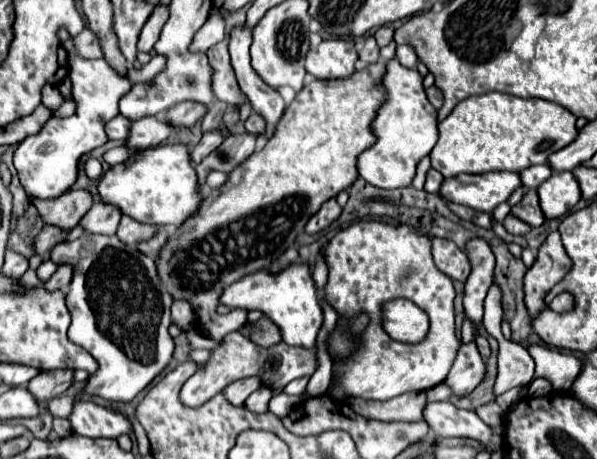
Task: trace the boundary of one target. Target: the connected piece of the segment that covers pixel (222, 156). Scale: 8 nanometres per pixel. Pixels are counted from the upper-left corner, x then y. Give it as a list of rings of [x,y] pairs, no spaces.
[[[248,133],[226,137],[224,143],[216,151],[212,151],[206,159],[202,159],[196,165],[198,179],[204,185],[206,183],[206,175],[210,171],[230,173],[234,167],[238,167],[242,161],[246,161],[250,157],[250,153],[254,153],[254,147],[256,147],[256,137],[252,137]]]

